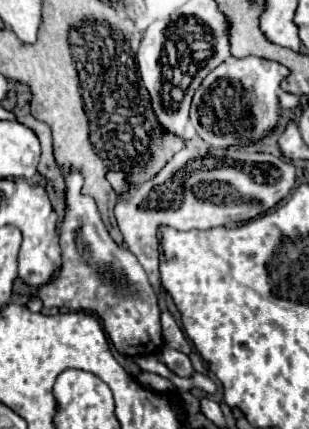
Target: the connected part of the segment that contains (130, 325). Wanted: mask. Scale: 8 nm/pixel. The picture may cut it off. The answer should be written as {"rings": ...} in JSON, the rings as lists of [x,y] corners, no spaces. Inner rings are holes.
{"rings":[[[79,172],[67,174],[65,186],[69,208],[59,226],[63,268],[57,278],[39,288],[37,296],[47,308],[57,306],[69,308],[73,312],[93,312],[103,322],[105,332],[109,334],[117,352],[131,358],[151,356],[159,346],[163,346],[163,334],[159,326],[159,306],[155,302],[155,292],[147,282],[143,266],[139,266],[139,260],[125,246],[117,246],[113,242],[101,222],[95,200],[91,196],[81,194],[83,176]],[[77,238],[81,238],[81,246],[77,246]],[[103,270],[121,272],[127,282],[127,290],[119,292],[111,280],[105,280]]]}

